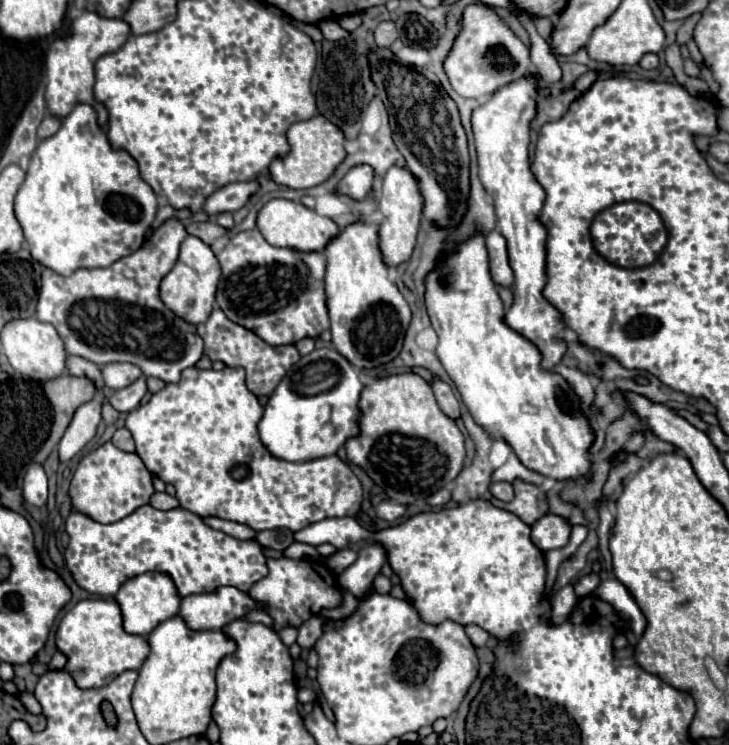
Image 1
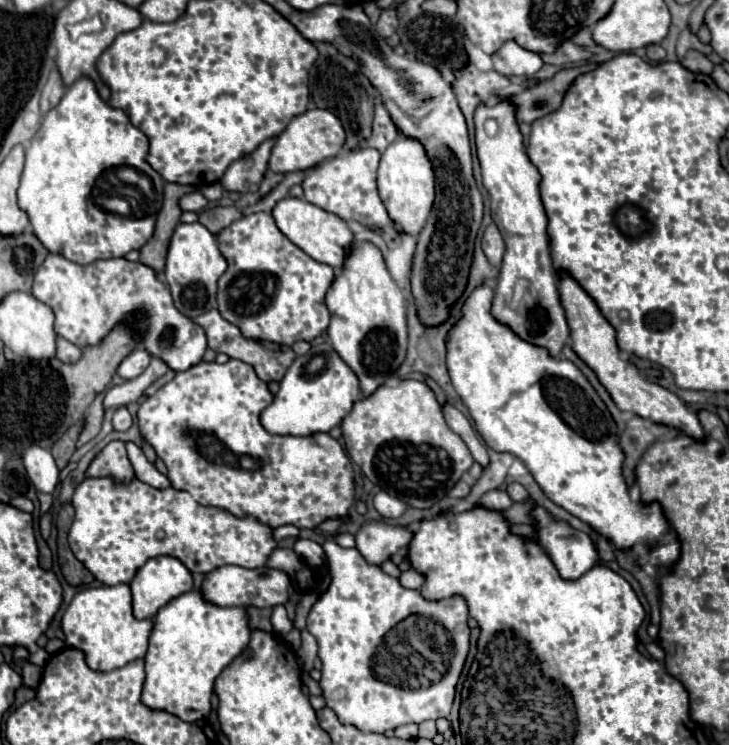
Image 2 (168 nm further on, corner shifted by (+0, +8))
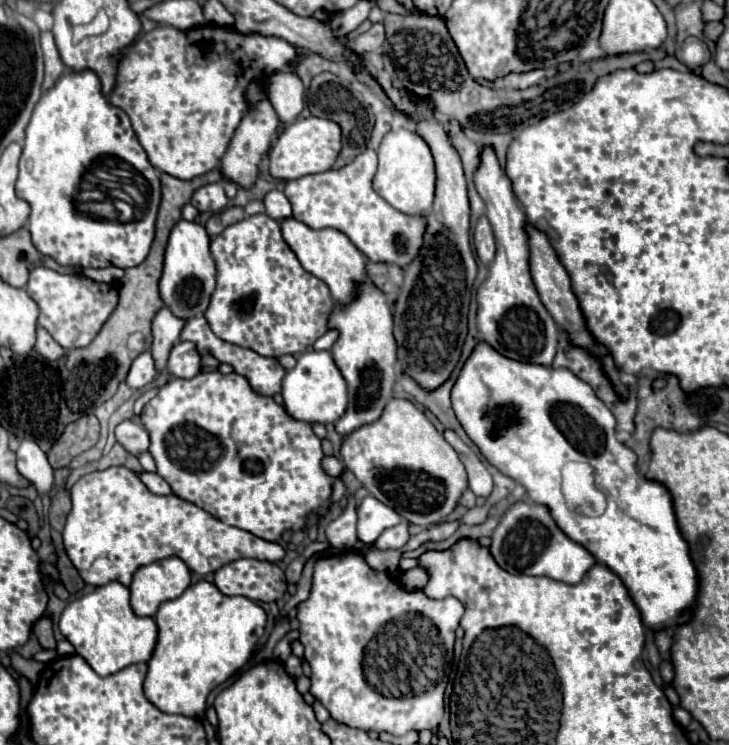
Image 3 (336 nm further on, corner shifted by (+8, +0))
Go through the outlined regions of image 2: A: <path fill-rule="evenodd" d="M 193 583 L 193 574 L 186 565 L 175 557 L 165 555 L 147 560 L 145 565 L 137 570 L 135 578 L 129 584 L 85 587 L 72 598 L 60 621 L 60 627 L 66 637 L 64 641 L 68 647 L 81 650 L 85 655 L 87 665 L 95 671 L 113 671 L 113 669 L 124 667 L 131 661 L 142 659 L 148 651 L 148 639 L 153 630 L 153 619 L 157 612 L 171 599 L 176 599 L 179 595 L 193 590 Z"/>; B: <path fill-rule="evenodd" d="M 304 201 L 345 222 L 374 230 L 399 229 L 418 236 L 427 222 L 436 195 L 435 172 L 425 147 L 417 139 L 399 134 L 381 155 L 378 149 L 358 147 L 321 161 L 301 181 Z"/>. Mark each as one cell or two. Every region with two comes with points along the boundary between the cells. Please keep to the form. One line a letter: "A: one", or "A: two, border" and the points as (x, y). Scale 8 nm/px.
A: two, border (127, 584), (130, 586), (132, 613), (137, 618), (152, 619)
B: two, border (381, 155), (376, 168), (376, 189), (388, 216), (397, 228)

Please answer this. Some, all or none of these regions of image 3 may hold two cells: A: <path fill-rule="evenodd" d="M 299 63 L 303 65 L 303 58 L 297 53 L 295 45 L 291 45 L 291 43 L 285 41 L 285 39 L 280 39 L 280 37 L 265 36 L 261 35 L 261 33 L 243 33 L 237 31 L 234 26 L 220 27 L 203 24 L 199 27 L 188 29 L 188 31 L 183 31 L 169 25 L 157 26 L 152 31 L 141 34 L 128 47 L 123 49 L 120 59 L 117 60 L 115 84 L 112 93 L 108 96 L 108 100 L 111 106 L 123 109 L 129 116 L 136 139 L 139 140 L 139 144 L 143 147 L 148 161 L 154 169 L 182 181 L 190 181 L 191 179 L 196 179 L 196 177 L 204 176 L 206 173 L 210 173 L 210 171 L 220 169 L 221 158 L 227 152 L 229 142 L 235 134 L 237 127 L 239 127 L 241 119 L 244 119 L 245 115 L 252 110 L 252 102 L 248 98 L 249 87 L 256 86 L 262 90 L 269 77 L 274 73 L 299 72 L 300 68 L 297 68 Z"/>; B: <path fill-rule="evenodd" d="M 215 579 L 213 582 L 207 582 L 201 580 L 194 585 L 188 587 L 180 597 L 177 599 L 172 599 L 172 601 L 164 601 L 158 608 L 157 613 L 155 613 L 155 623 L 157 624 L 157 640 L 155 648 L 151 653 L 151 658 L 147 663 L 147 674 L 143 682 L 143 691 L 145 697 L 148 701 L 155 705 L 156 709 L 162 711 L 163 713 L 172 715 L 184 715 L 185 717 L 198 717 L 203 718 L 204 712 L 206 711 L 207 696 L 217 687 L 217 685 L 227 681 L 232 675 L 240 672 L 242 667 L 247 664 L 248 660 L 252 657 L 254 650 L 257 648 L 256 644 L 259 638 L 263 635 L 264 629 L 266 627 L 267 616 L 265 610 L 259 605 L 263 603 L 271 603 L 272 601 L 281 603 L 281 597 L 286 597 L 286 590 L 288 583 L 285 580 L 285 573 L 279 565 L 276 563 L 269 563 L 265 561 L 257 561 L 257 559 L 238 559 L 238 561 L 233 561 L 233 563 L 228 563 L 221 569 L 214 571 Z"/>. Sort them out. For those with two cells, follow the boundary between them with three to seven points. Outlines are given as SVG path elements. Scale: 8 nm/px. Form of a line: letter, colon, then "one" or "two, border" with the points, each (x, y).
A: one
B: two, border (213, 582), (227, 596), (245, 596), (259, 603)

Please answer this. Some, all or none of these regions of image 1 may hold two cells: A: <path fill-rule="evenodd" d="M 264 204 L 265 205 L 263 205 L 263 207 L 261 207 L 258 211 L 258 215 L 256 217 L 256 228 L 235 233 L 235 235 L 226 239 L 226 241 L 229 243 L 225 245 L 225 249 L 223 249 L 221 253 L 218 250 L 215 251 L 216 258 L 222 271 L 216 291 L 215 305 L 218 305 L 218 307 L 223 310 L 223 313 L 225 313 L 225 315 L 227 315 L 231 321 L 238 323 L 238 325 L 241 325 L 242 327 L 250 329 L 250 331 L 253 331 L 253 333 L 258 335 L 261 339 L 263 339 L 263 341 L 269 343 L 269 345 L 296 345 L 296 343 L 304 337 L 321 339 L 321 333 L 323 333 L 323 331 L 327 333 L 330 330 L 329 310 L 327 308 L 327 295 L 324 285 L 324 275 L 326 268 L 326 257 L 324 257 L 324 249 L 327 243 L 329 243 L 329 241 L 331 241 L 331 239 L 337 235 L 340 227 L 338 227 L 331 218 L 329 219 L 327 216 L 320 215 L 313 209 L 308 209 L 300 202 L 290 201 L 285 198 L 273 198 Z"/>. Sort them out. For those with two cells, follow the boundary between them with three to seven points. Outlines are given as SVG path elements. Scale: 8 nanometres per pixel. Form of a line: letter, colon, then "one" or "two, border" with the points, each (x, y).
A: two, border (255, 228), (265, 239), (276, 246), (292, 246), (305, 251), (321, 250), (323, 252)

